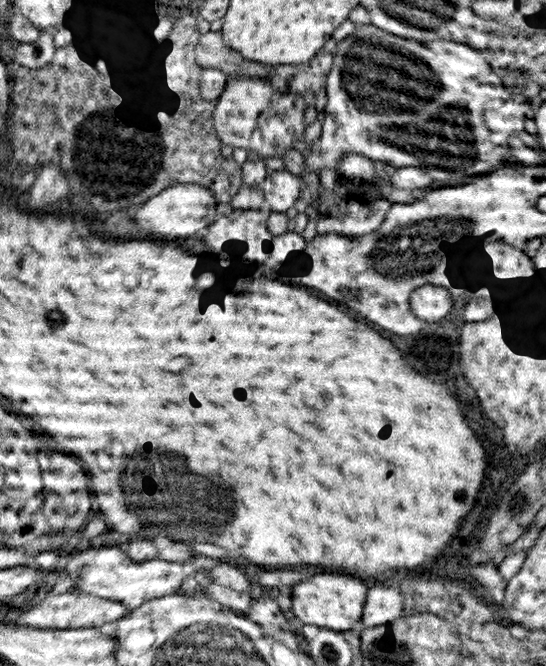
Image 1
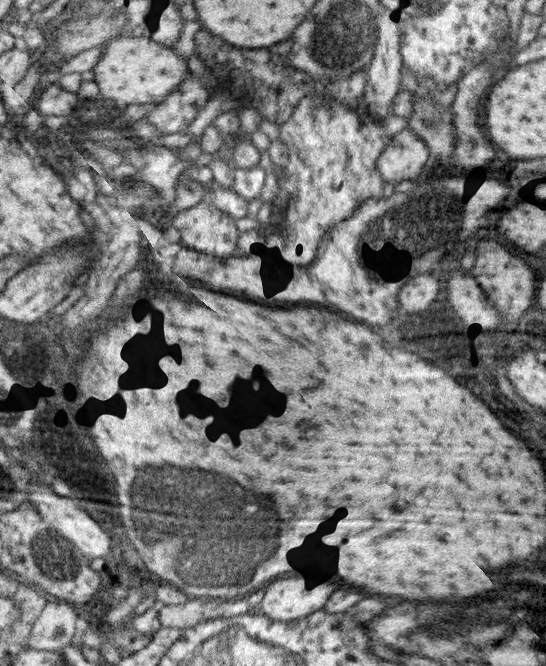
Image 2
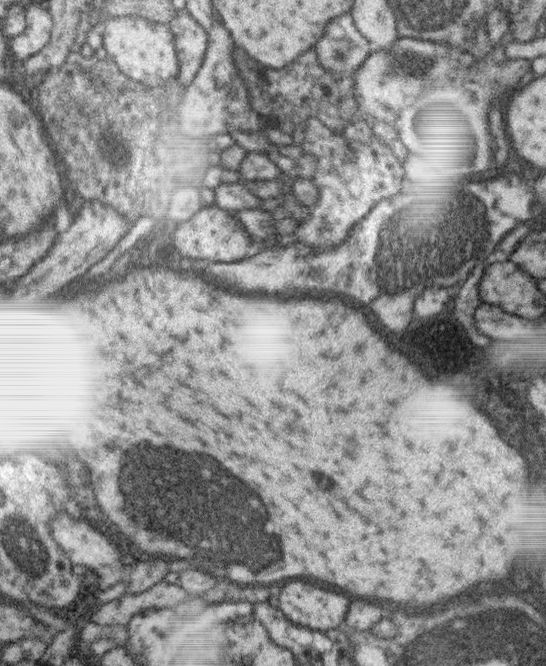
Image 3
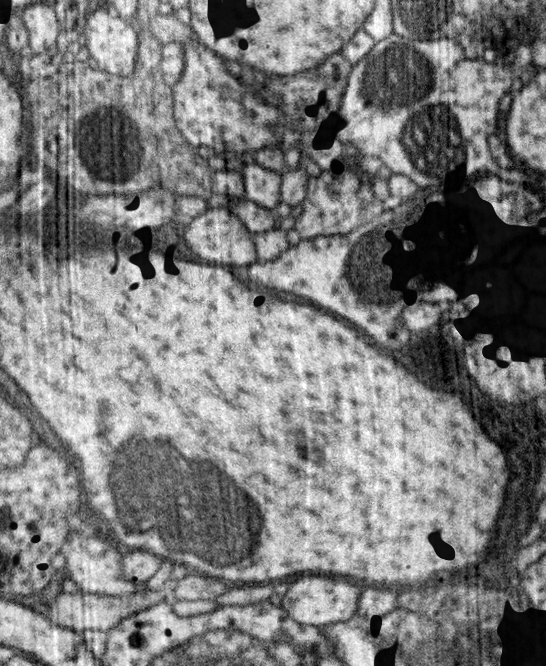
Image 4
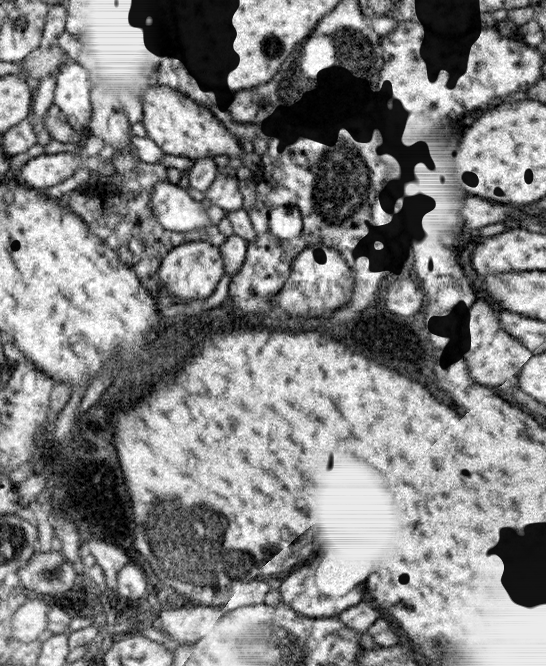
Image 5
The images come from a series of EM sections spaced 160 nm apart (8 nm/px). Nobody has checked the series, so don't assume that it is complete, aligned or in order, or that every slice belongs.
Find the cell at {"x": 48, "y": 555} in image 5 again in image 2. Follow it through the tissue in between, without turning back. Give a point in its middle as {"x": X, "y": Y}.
{"x": 56, "y": 567}

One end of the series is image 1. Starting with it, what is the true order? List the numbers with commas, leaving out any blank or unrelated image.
1, 4, 3, 2, 5

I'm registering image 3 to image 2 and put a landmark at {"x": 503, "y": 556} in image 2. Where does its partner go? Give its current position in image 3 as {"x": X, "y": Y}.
{"x": 504, "y": 592}

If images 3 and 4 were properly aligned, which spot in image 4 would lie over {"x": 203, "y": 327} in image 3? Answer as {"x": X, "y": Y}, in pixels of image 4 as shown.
{"x": 206, "y": 325}

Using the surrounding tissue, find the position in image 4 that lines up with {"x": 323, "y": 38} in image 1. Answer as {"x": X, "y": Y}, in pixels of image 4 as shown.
{"x": 337, "y": 50}

